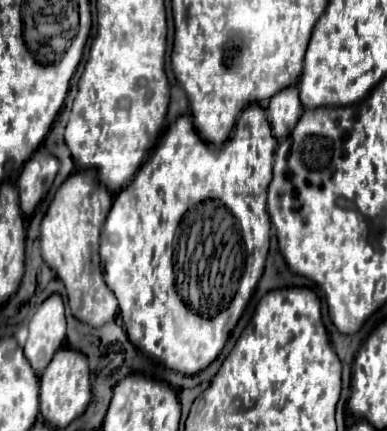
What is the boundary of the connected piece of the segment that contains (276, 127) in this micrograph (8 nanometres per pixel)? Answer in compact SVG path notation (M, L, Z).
M296 84L280 90L276 96L270 98L268 106L268 120L272 124L272 132L278 140L286 138L292 128L296 126L296 120L302 116L302 104L300 104L300 92Z

